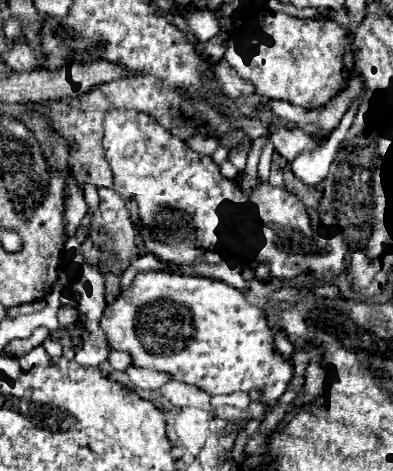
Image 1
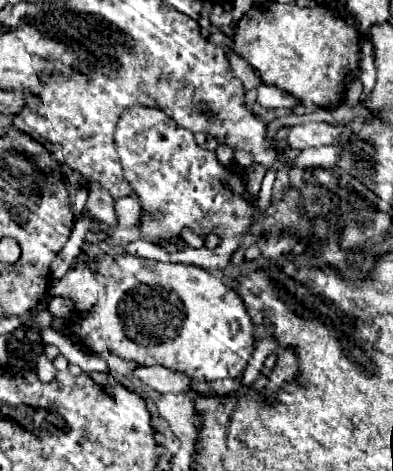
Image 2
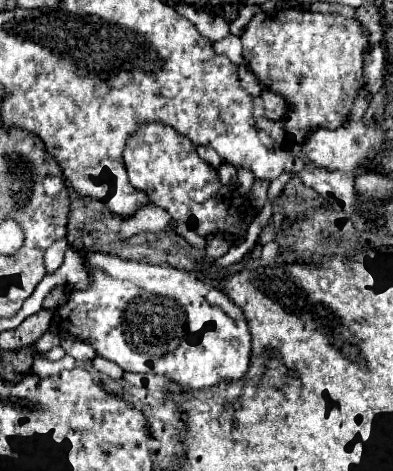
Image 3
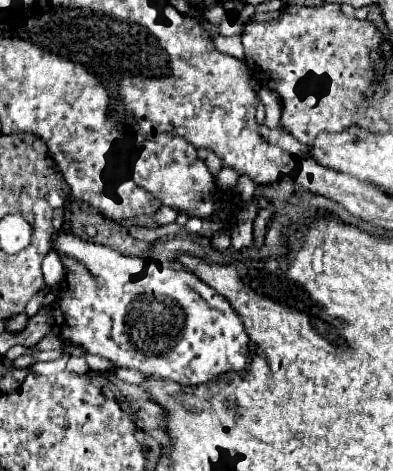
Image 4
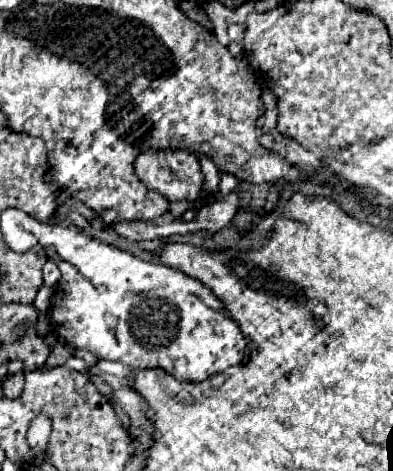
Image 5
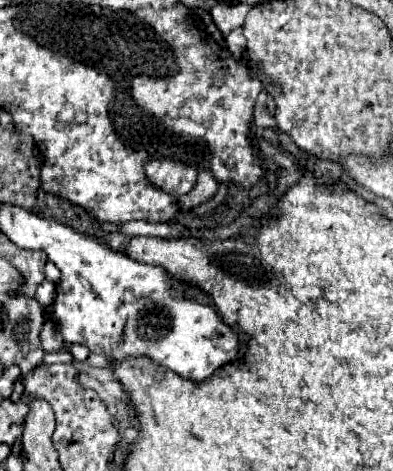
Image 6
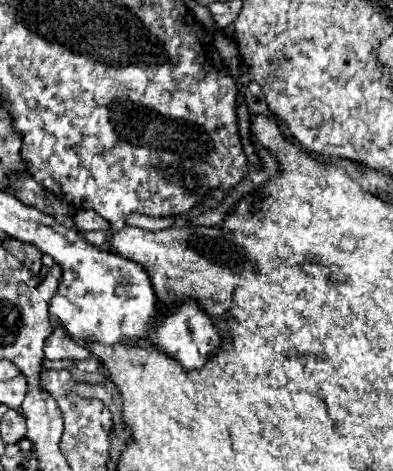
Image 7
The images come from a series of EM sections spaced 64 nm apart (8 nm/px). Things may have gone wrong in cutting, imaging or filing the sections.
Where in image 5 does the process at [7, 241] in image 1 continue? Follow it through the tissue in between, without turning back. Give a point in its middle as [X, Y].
[140, 314]

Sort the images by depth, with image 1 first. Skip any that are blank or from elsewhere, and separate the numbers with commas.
1, 2, 3, 4, 5, 6, 7

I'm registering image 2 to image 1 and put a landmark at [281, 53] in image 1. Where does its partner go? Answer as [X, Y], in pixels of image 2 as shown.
[287, 45]

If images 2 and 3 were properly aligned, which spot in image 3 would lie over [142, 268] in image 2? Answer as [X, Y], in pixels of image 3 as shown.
[145, 278]

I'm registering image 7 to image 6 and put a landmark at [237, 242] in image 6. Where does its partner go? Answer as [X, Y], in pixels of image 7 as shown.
[230, 236]

